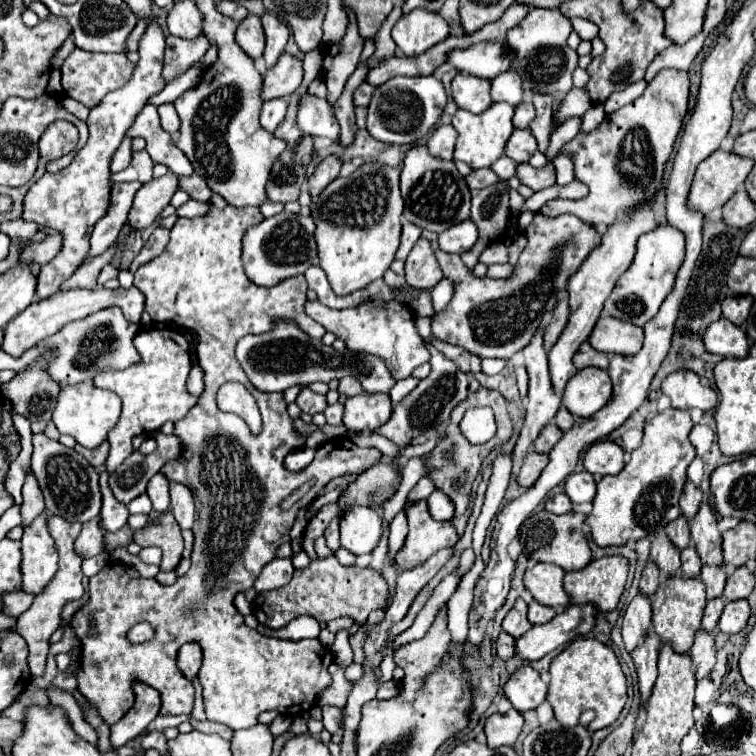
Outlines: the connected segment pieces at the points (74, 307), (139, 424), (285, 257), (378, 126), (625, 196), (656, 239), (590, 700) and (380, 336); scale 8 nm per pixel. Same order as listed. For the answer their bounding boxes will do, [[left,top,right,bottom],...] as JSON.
[[3,286,145,358],[93,327,197,472],[243,212,317,286],[367,76,445,144],[541,70,689,224],[603,224,685,326],[547,638,627,732],[305,300,429,380]]

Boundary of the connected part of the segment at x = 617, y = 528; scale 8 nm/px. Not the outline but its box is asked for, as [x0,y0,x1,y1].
[587,408,695,546]

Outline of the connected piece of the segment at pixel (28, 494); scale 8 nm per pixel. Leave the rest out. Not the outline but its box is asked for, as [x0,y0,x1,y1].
[21,470,45,526]

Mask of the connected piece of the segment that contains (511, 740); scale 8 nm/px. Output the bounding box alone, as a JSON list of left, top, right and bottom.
[485,708,523,748]

